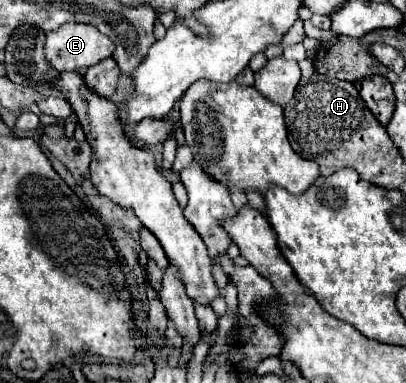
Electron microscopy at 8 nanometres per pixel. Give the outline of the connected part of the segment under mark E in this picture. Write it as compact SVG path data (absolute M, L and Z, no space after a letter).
M68 21L60 29L46 33L46 59L52 63L56 71L78 71L80 67L90 67L94 63L100 63L102 59L112 57L114 53L114 43L110 37L102 35L94 25L86 23L74 23Z

